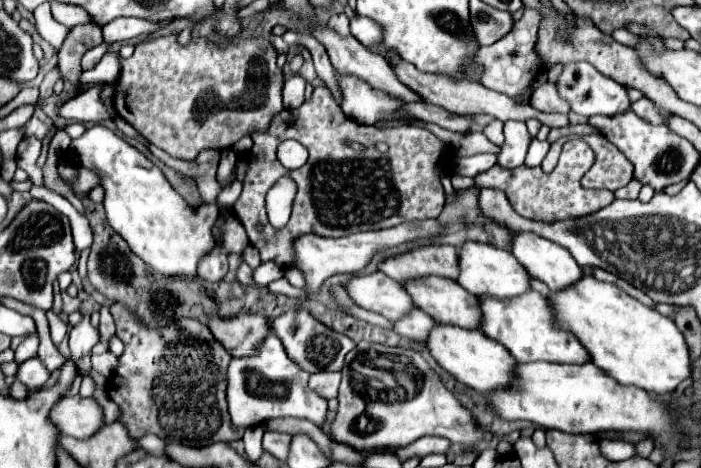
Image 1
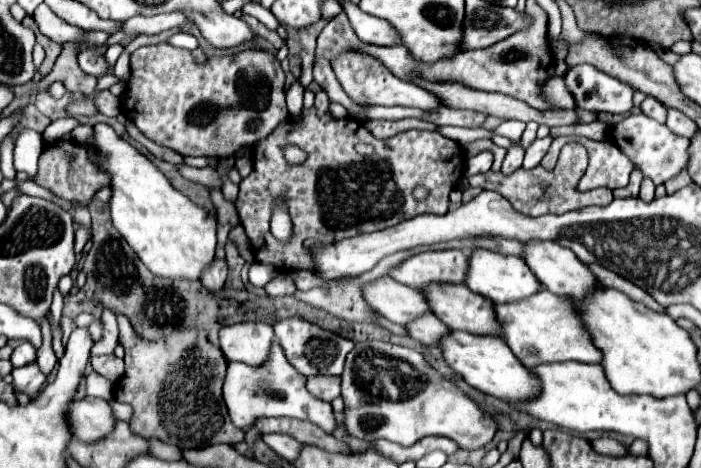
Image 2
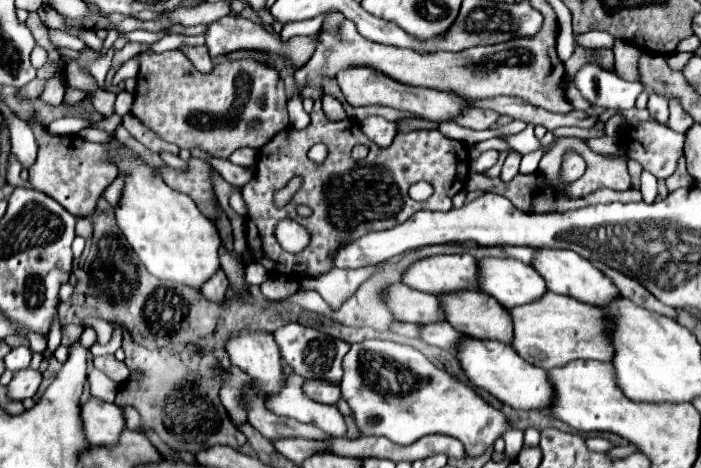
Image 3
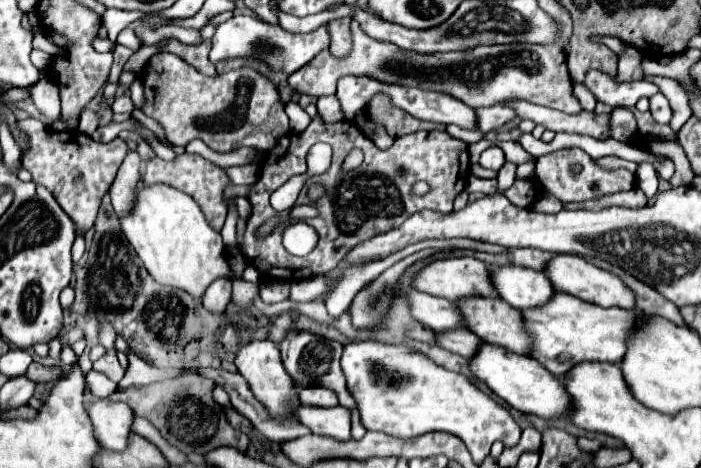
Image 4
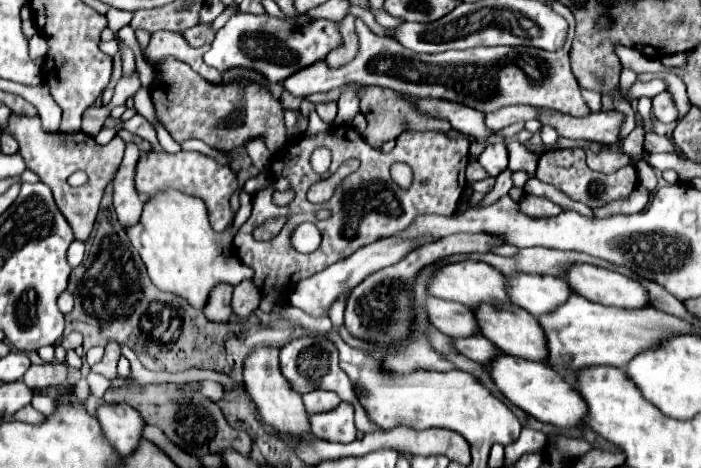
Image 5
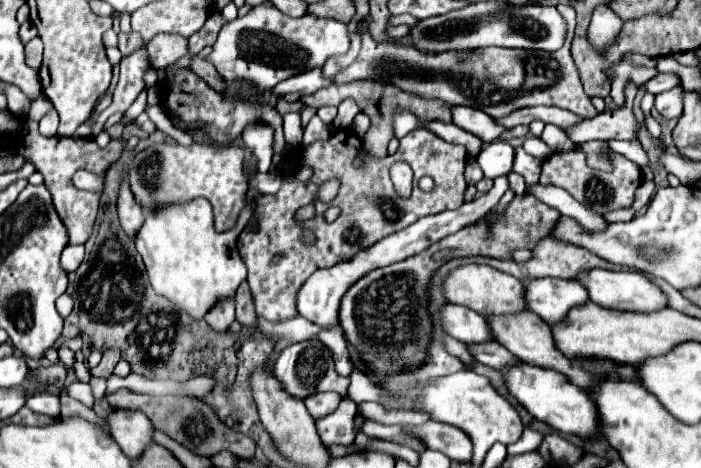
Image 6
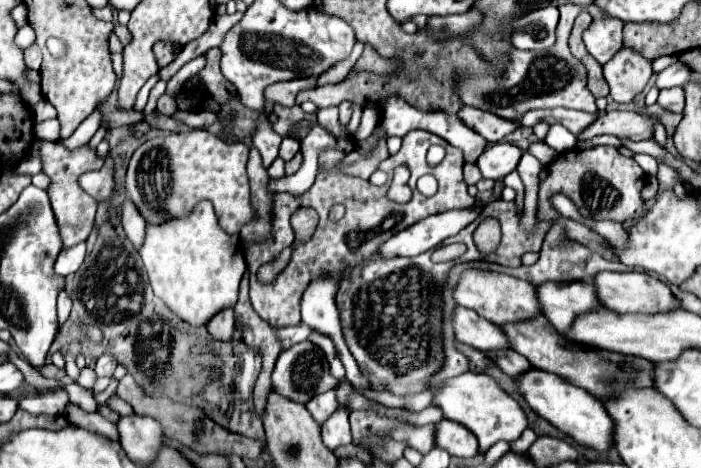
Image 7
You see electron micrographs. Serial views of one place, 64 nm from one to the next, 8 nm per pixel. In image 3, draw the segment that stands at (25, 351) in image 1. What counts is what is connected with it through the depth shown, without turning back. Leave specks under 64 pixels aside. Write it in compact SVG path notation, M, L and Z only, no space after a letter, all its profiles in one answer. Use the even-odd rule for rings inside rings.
M18 346L18 348L14 348L14 350L4 358L6 368L12 370L12 372L30 366L30 360L32 360L32 350L30 350L28 346Z

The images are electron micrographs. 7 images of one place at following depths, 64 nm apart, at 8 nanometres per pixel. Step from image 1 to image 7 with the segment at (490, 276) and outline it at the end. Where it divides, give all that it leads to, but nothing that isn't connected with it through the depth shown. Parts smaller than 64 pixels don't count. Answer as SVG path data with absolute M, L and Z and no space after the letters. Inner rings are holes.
M544 282L536 286L540 312L558 330L566 332L576 314L600 306L592 282Z

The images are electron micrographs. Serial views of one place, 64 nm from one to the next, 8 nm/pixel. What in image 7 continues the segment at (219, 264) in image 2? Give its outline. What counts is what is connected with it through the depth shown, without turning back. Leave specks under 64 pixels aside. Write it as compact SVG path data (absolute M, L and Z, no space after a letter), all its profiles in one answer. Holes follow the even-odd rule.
M224 308L208 320L208 332L220 340L230 340L234 332L234 308Z

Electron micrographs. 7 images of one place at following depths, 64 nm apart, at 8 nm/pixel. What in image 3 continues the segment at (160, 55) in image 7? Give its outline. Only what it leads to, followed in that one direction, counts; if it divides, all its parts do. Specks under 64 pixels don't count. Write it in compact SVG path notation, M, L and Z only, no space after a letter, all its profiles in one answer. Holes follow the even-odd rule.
M194 46L194 48L180 48L188 58L190 62L200 70L200 72L208 72L212 70L212 60L210 60L210 54L208 54L208 48L206 46Z

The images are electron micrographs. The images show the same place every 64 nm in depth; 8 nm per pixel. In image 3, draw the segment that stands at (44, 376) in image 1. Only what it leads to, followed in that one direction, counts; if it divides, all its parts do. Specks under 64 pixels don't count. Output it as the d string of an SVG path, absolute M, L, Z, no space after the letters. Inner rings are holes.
M32 368L18 370L18 372L14 372L12 382L8 384L8 394L10 394L10 398L16 398L16 400L32 398L36 394L40 382L42 382L40 370L32 370Z

